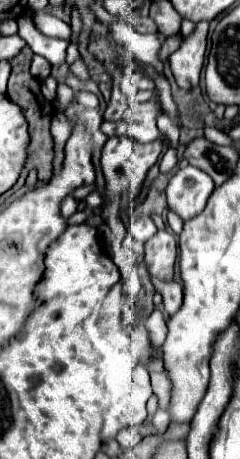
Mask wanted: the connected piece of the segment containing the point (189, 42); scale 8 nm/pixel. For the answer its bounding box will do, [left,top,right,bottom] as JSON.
[171,23,209,89]

